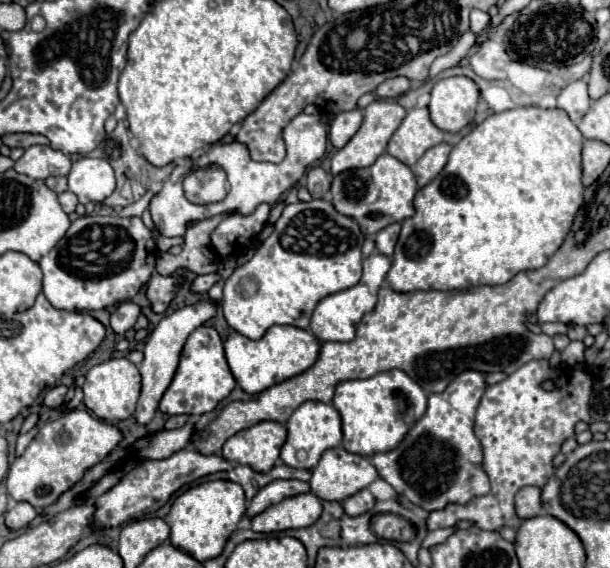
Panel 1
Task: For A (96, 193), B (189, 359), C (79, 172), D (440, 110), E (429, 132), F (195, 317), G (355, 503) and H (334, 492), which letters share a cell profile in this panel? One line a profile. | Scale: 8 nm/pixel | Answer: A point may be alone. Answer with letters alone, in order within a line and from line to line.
A C
B
D
E
F
G
H

